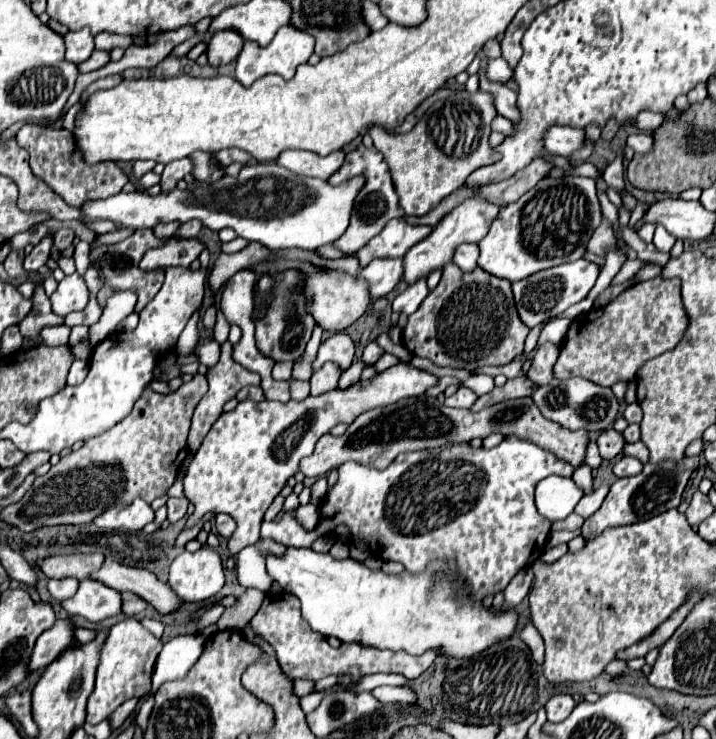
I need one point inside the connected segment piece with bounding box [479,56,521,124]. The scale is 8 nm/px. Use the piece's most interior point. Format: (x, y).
(504, 99)

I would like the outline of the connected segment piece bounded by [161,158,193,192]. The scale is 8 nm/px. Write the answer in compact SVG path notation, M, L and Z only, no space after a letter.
M189 158L185 160L177 160L177 162L171 162L165 166L165 172L163 172L163 178L161 178L161 188L163 192L169 192L175 188L175 184L193 170L193 164Z

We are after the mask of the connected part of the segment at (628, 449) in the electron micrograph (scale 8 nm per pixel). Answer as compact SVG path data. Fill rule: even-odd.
M643 442L625 444L623 454L625 454L625 456L635 456L635 458L641 458L643 462L647 462L647 460L649 460L649 450L645 448L645 444L643 444Z

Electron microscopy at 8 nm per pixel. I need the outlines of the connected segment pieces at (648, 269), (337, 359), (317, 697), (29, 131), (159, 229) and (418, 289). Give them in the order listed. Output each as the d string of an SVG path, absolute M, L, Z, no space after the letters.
M647 264L645 268L641 268L639 272L631 279L633 283L640 283L645 280L652 279L661 274L662 267L657 264Z
M343 332L335 334L319 346L319 354L317 360L313 362L313 368L321 368L325 362L333 362L341 368L341 372L345 372L353 362L353 354L355 354L353 340Z
M313 692L313 694L307 694L307 696L299 698L299 706L301 706L301 710L303 710L305 714L311 712L311 710L315 710L325 694L327 694L327 692Z
M23 126L17 132L17 142L21 148L29 152L29 164L35 176L39 176L47 186L51 186L57 194L61 194L67 204L81 208L85 200L103 200L113 194L119 194L121 188L131 180L129 174L119 168L115 162L101 162L95 166L89 166L81 160L81 154L75 148L73 134L63 128L45 128L45 126Z
M171 222L171 224L157 224L153 230L155 230L155 236L159 240L165 240L165 238L171 238L179 228L179 222Z
M417 280L417 284L411 284L405 292L401 292L401 294L393 300L393 310L395 310L395 312L413 314L413 312L421 306L421 302L425 300L427 294L429 294L427 280Z

